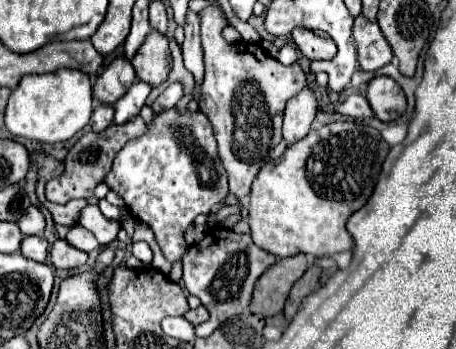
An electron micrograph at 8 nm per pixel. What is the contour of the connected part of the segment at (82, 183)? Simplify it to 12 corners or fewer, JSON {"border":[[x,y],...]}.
{"border":[[141,116],[83,134],[47,200],[93,198],[127,140],[147,132]]}

